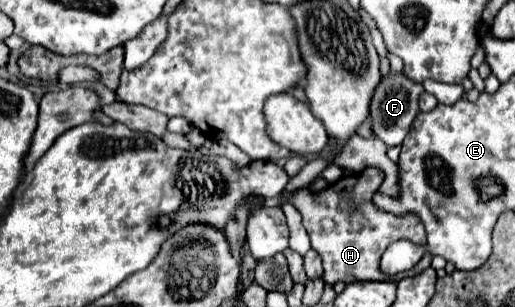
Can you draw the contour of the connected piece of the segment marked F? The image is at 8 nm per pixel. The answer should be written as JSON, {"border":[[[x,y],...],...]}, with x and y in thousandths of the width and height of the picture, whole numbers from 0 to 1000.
{"border":[[[763,231],[755,251],[744,251],[744,264],[736,270],[736,283],[724,309],[724,336],[720,336],[720,388],[724,388],[728,446],[736,446],[751,479],[767,479],[767,472],[783,466],[806,375],[814,368],[810,316],[817,296],[821,296],[817,270],[806,270],[790,244],[771,244]]]}

